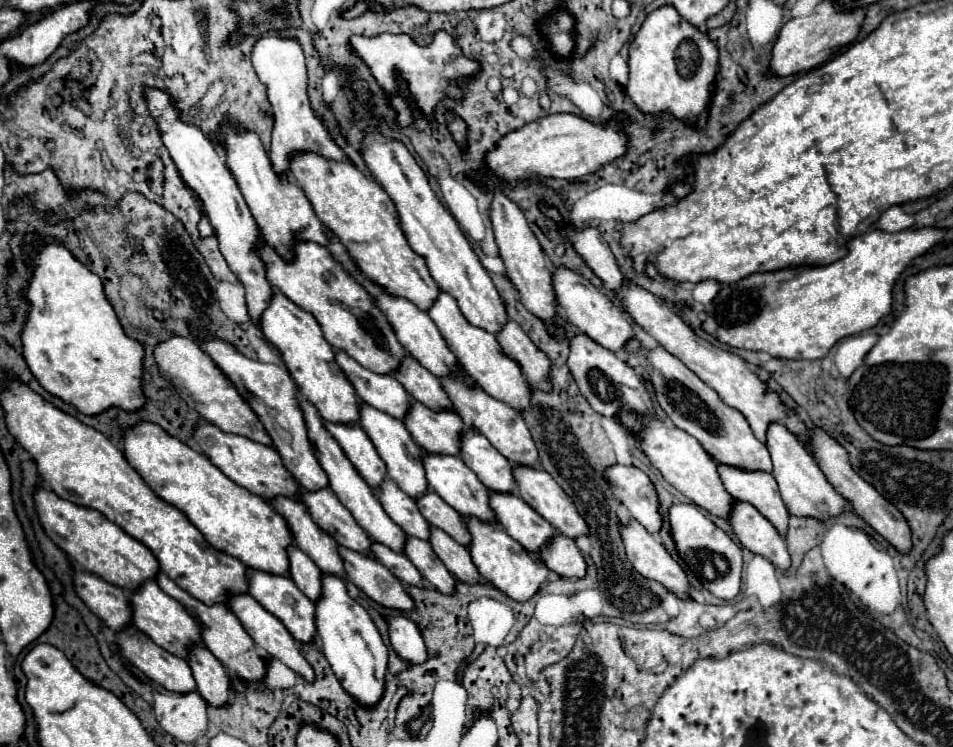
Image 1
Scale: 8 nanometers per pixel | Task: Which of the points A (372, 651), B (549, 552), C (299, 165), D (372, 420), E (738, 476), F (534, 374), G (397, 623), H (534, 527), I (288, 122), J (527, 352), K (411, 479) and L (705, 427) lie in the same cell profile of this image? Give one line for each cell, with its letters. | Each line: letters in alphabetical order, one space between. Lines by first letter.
A
B
C
D K
E
F J
G
H
I
L

